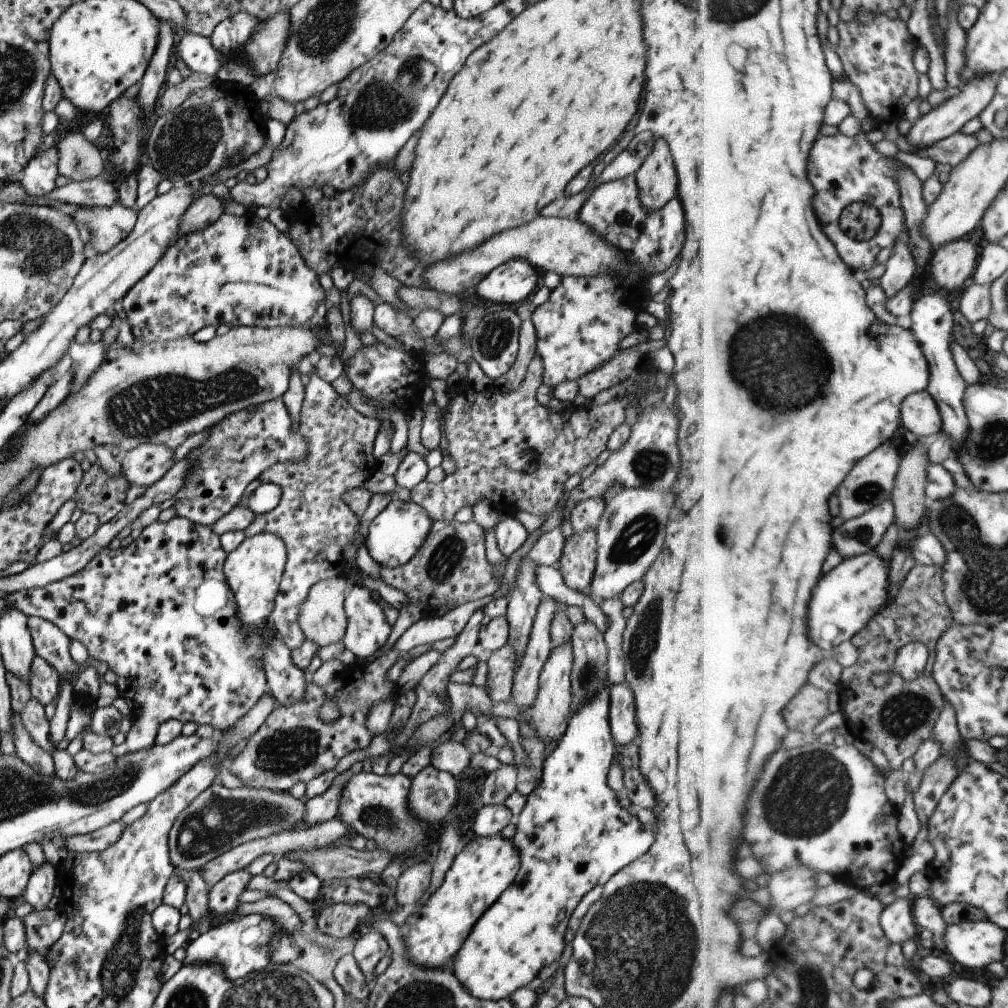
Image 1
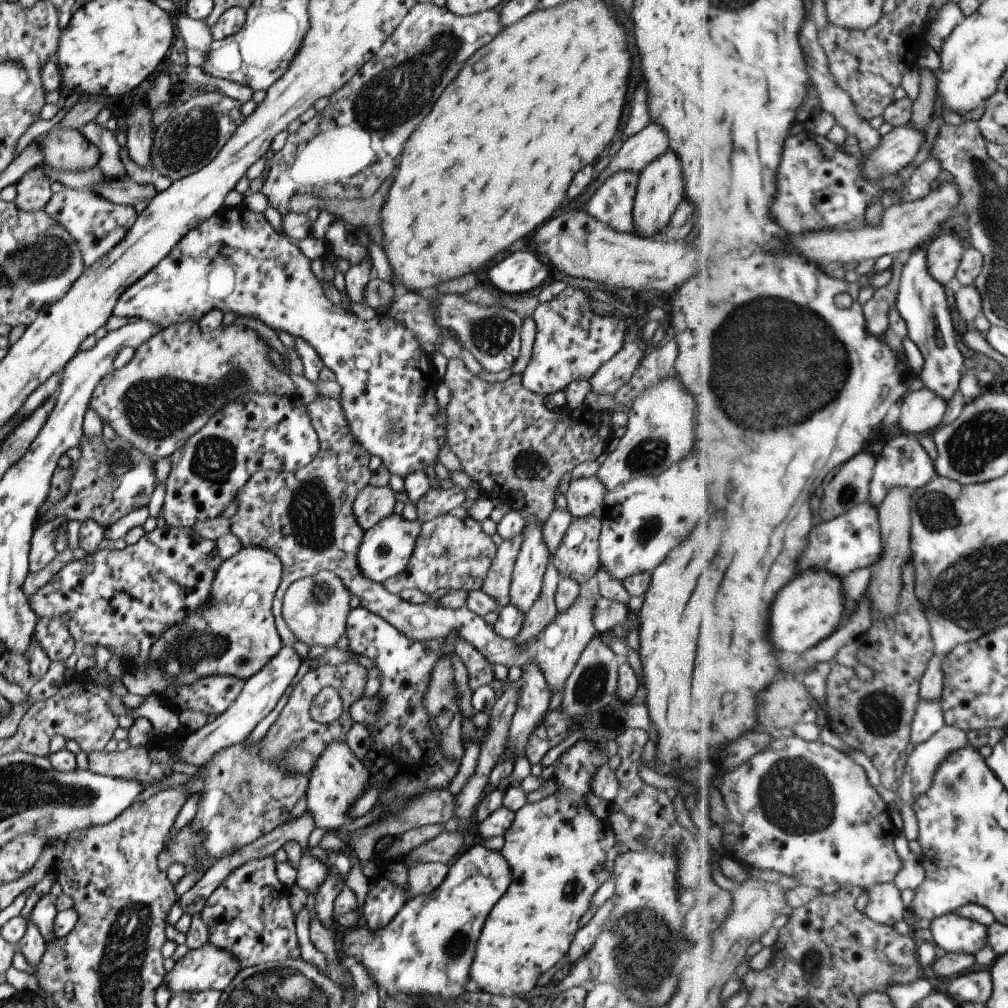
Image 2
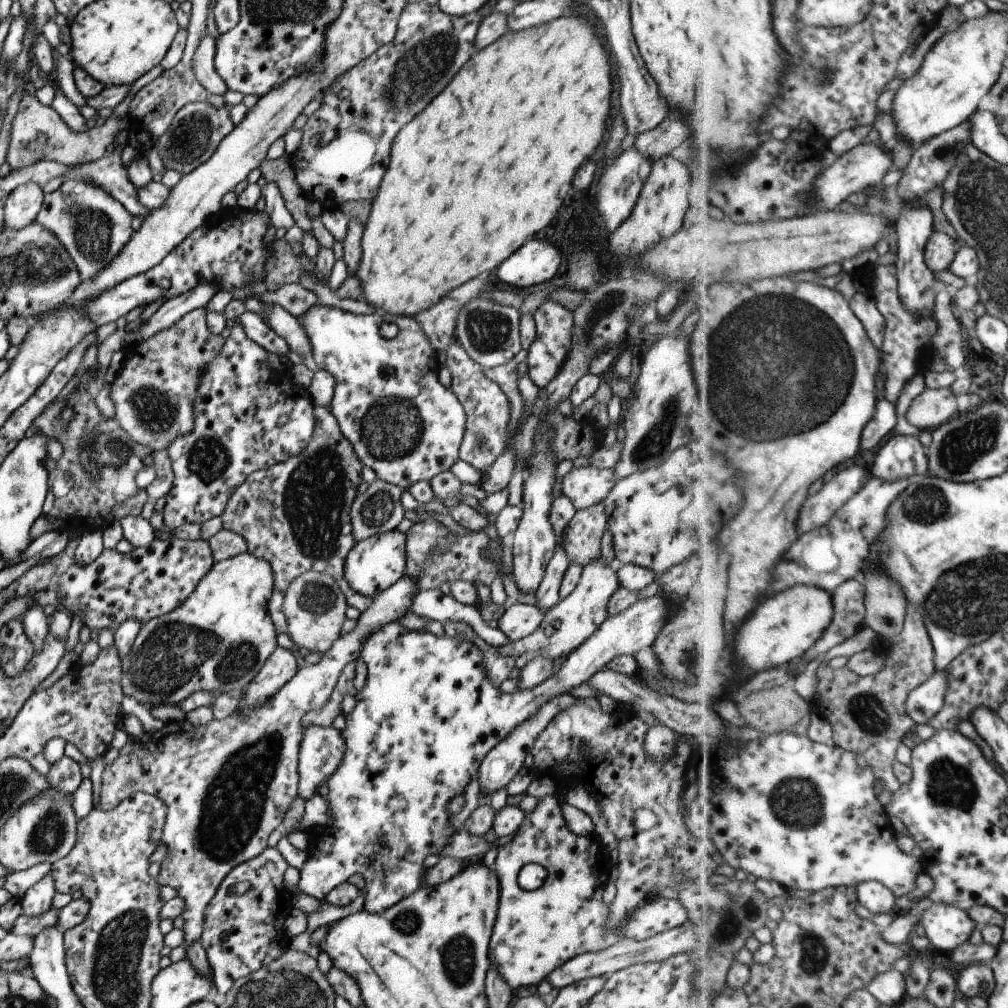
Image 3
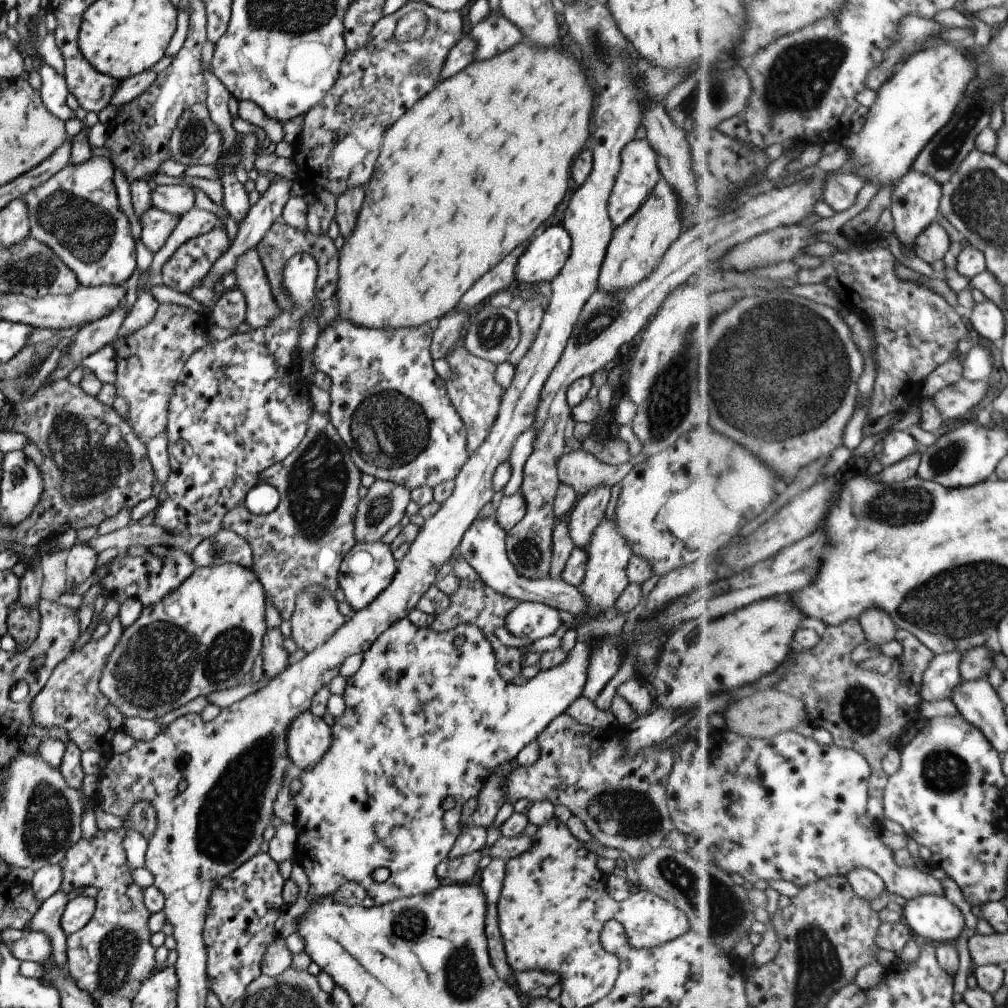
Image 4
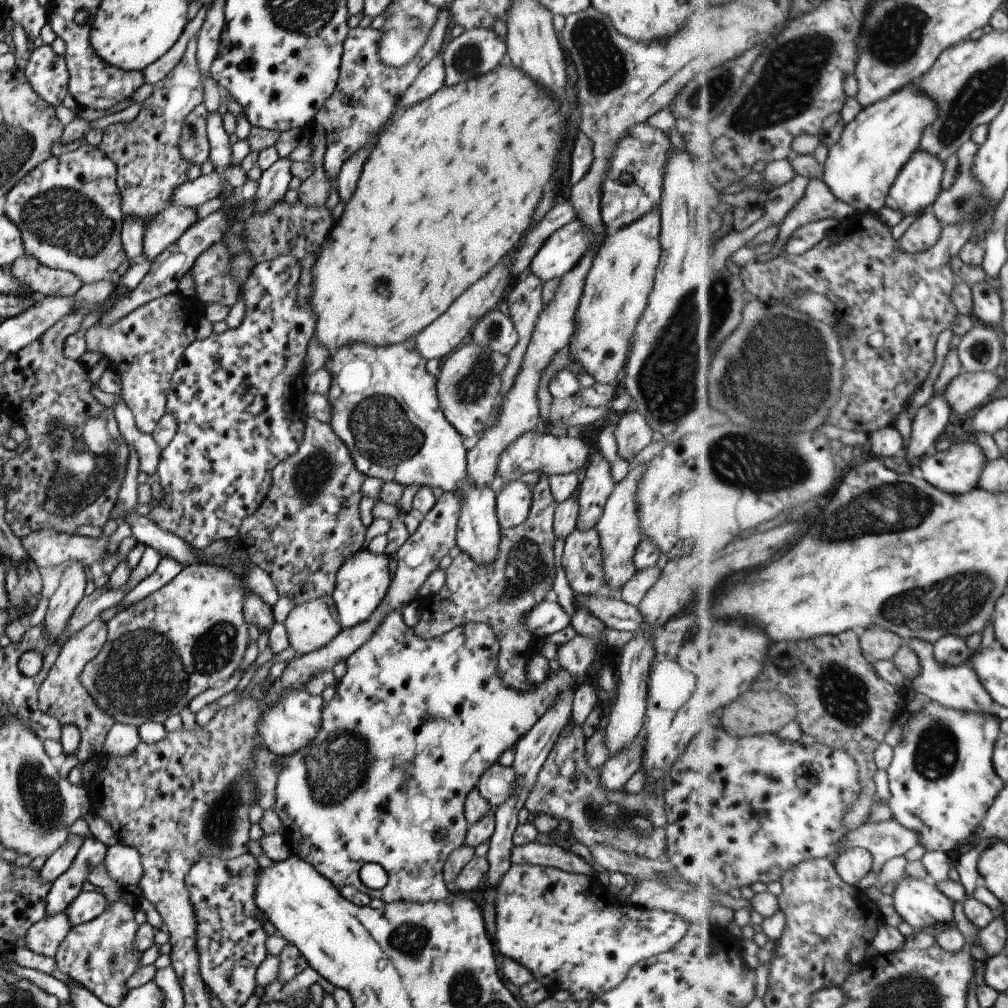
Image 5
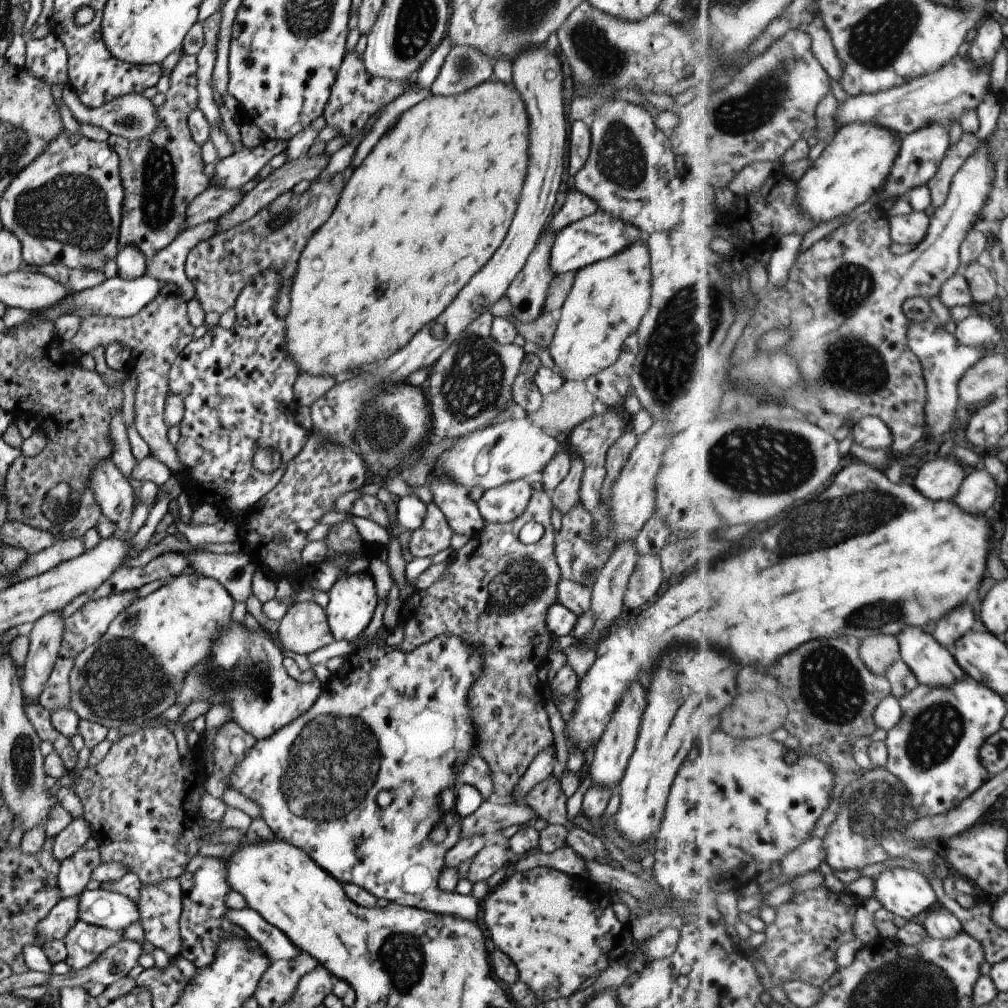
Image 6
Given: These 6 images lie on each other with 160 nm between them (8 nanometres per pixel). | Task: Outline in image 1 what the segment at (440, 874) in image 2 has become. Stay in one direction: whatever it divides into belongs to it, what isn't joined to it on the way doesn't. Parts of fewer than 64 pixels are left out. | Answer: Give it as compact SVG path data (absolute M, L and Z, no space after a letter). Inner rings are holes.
M431 860L414 864L411 868L405 869L399 876L394 888L394 899L397 906L415 904L423 892L429 886L431 874Z

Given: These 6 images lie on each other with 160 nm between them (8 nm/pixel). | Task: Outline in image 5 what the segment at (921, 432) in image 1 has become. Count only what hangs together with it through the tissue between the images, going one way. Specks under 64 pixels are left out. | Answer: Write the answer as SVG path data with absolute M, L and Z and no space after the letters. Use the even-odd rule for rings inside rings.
M965 373L955 377L946 387L946 399L952 411L957 414L967 414L986 405L993 392L999 388L999 376L995 373Z

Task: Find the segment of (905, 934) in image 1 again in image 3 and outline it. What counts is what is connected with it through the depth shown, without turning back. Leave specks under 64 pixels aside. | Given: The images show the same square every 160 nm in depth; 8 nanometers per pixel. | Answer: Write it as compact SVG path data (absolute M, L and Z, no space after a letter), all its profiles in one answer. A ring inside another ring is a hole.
M867 881L857 888L860 904L872 915L888 913L895 916L898 914L895 906L897 896L886 884L879 881Z

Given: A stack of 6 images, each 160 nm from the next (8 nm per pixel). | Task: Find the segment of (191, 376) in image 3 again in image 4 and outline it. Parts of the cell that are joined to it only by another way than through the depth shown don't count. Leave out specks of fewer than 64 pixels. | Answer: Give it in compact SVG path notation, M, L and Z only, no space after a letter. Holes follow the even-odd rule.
M163 303L159 304L151 322L124 337L116 337L111 343L116 362L116 379L112 385L115 387L116 396L123 398L127 405L125 422L142 443L147 443L166 429L167 407L176 380L189 356L208 343L206 327L203 318L192 309L173 303Z

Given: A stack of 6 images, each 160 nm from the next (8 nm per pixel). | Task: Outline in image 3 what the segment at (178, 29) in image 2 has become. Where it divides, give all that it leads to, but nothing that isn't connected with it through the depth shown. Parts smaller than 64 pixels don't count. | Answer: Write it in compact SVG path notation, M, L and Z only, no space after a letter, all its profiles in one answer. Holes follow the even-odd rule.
M205 32L192 54L191 64L195 78L209 94L219 94L227 90L226 84L215 72L213 64L214 38Z

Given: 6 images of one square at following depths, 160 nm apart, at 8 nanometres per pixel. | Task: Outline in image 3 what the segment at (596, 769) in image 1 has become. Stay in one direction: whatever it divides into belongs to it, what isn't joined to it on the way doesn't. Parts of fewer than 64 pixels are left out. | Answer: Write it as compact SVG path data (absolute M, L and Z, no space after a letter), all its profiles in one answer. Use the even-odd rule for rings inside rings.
M545 795L537 799L533 810L523 813L523 820L519 828L515 829L513 837L506 844L495 848L496 857L491 867L498 878L500 893L488 942L487 960L488 966L496 971L511 990L519 986L536 986L552 970L578 954L603 950L623 938L642 941L654 934L678 927L687 920L686 910L678 900L652 895L617 929L607 929L606 932L604 924L608 906L601 903L601 892L609 881L613 857L606 852L605 846L602 849L597 848L589 836L569 832L556 799L554 795ZM529 863L542 866L546 875L539 888L524 891L519 888L516 878L521 867Z

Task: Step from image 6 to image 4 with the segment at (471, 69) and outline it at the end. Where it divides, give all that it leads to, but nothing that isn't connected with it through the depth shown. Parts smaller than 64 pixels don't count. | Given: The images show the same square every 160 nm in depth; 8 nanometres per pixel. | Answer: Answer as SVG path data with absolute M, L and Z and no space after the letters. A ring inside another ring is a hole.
M500 12L485 16L469 28L470 37L476 42L472 61L491 58L522 40L522 32Z

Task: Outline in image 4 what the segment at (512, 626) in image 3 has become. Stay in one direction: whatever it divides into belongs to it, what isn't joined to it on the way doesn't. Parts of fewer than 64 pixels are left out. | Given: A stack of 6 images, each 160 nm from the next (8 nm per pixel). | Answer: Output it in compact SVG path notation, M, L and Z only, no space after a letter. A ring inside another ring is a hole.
M521 601L505 615L503 626L511 636L526 638L530 642L558 632L561 620L553 607L533 601Z

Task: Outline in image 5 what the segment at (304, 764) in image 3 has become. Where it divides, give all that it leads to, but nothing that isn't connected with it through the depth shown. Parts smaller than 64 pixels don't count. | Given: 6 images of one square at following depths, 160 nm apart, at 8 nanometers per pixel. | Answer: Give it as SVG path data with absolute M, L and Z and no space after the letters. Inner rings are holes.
M284 691L270 709L267 709L259 719L258 733L262 738L264 748L276 755L290 755L309 745L320 727L321 696L309 694L307 691Z

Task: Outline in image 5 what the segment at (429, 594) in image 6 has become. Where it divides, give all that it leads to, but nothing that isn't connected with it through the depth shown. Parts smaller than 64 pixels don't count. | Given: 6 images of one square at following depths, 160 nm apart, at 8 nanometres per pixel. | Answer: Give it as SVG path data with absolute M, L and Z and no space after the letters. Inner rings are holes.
M539 474L537 482L527 486L532 494L527 518L517 526L500 530L494 562L484 567L459 553L444 570L443 586L435 594L419 599L419 622L412 628L417 636L430 639L468 622L487 624L498 642L499 678L516 691L532 687L525 679L525 667L531 655L537 653L529 644L533 634L525 628L522 616L543 600L555 574L553 542L556 536L552 520L557 504L551 496L548 475Z

